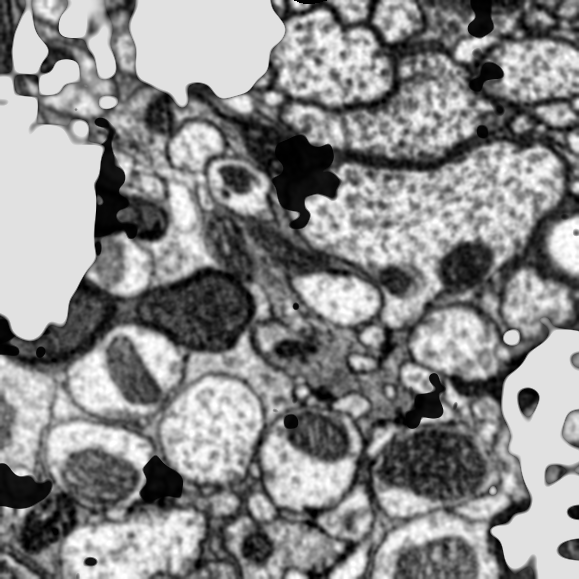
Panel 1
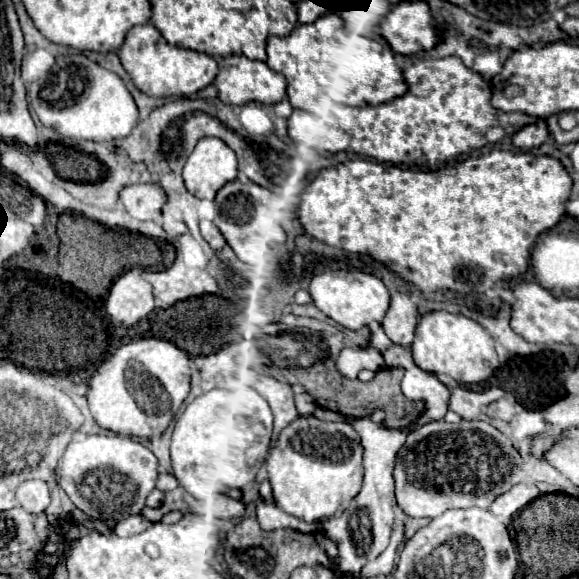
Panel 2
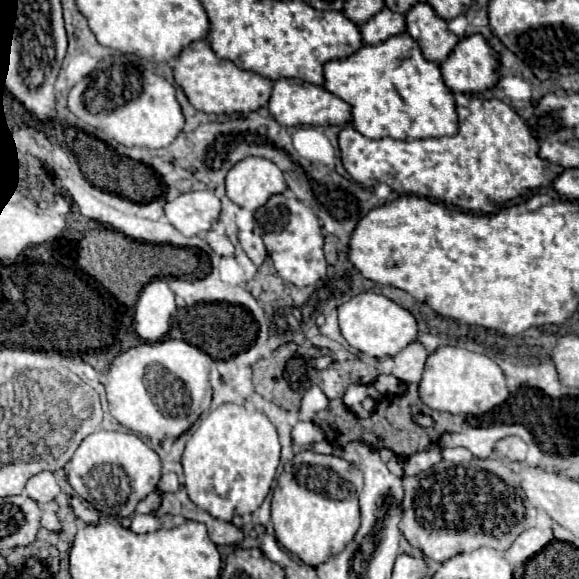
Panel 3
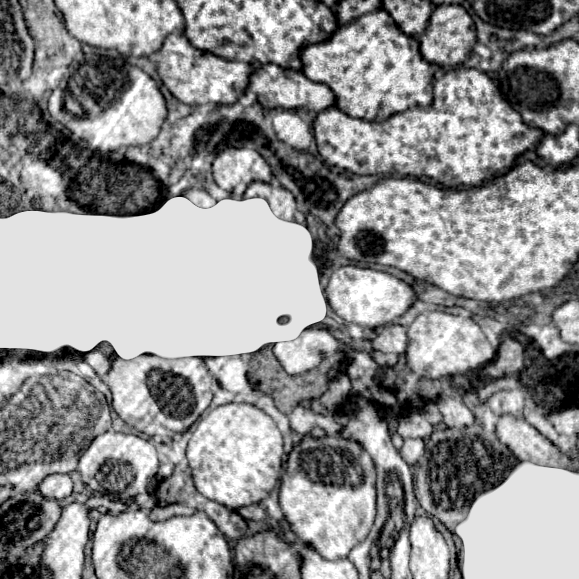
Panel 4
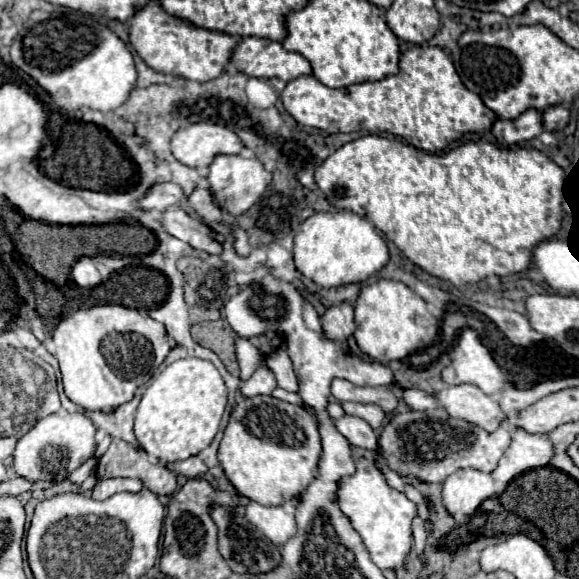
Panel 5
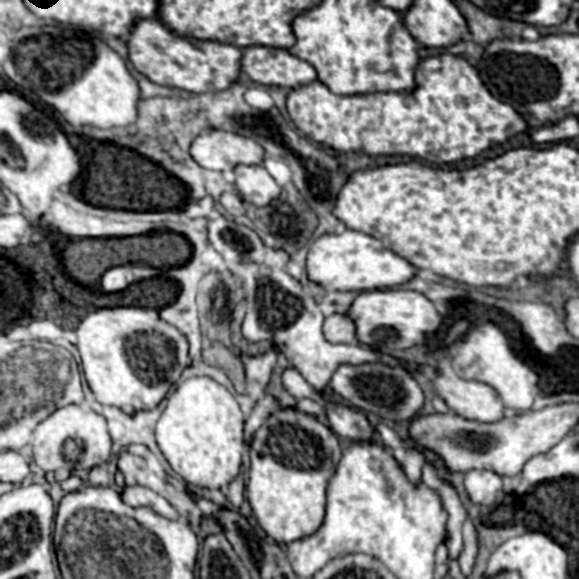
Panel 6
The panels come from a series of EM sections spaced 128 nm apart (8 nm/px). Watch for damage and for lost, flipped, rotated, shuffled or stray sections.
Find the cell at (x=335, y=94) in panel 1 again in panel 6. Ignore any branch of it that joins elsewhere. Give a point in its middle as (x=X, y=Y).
(x=356, y=45)

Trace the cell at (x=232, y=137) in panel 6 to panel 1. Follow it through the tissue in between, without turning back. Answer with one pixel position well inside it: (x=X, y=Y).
(x=199, y=141)

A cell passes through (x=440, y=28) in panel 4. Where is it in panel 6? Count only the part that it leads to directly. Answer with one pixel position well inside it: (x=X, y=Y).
(x=434, y=21)

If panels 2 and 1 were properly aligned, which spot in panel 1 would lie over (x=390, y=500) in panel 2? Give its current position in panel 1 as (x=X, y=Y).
(x=379, y=496)

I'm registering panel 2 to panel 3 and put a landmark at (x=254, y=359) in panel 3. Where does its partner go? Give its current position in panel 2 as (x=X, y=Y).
(x=234, y=347)

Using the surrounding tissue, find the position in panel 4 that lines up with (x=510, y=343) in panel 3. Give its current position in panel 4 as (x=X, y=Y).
(x=499, y=307)

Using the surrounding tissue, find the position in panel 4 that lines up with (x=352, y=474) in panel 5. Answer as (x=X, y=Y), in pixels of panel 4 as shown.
(x=404, y=510)

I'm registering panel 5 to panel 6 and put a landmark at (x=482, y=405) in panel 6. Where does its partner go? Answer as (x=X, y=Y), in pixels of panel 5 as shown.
(x=466, y=403)

